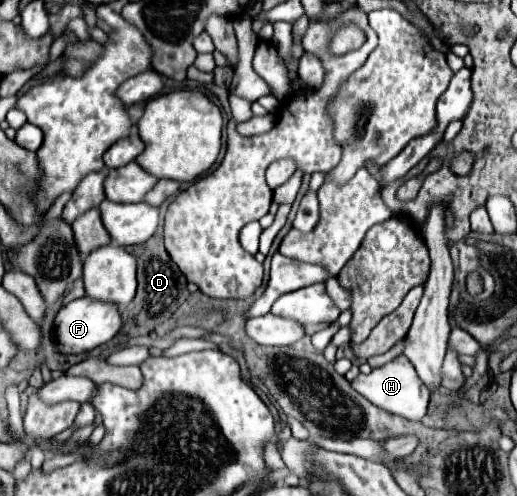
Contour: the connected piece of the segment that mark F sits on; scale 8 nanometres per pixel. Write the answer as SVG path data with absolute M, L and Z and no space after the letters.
M88 296L72 300L70 304L62 306L54 318L54 328L56 328L56 350L62 354L80 354L80 352L90 352L108 340L116 336L120 330L122 320L120 320L120 310L114 304L90 300Z

